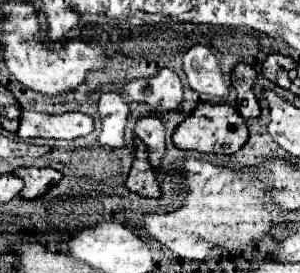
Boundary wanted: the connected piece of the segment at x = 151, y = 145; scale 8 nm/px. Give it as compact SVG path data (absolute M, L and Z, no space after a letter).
M153 116L141 118L141 120L137 120L135 132L145 142L147 150L149 150L149 162L151 162L151 166L155 170L159 170L161 160L165 156L165 128L163 128L161 120L153 118Z

